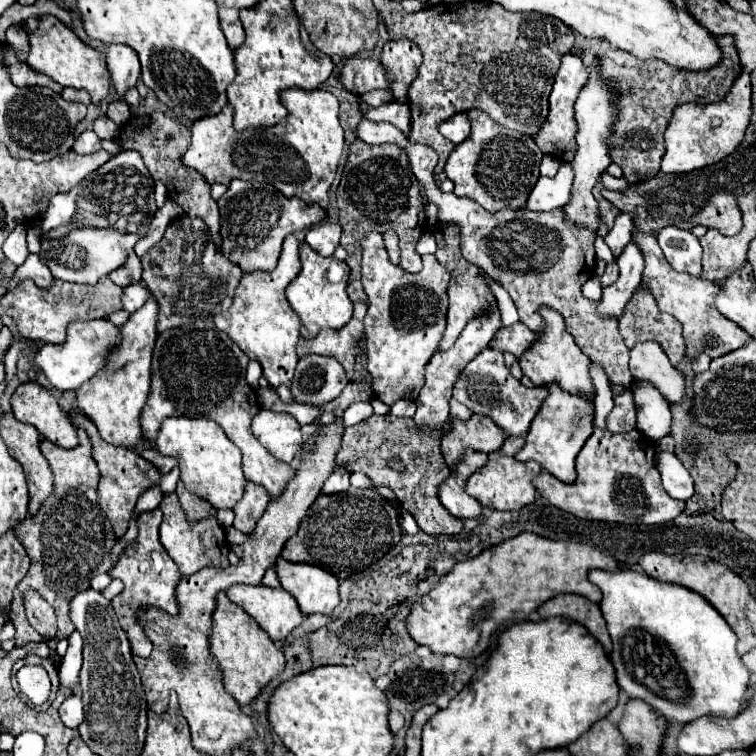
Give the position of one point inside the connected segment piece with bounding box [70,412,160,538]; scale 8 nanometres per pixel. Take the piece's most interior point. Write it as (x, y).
(124, 475)

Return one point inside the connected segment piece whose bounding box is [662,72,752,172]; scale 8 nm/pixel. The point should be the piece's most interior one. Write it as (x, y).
(691, 142)

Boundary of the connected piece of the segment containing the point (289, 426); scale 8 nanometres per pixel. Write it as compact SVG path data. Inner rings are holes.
M260 410L252 420L252 432L274 458L286 464L302 450L302 430L290 414Z

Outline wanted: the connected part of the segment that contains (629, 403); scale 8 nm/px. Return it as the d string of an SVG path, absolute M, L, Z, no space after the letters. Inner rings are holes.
M624 390L624 394L614 398L614 408L606 420L606 430L612 434L622 434L622 432L630 432L634 428L636 428L634 400L632 400L632 394L628 390Z

